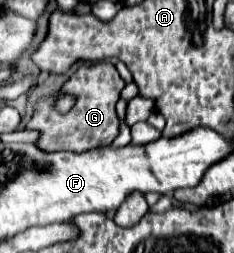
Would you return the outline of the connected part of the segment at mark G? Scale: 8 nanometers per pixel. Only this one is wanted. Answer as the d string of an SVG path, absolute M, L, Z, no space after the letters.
M92 63L82 65L62 87L64 93L76 97L76 105L68 113L58 113L52 109L52 97L40 101L32 121L26 123L28 129L38 129L42 133L38 147L44 151L88 151L94 147L104 147L114 141L118 135L118 117L116 101L124 89L124 81L112 63Z

